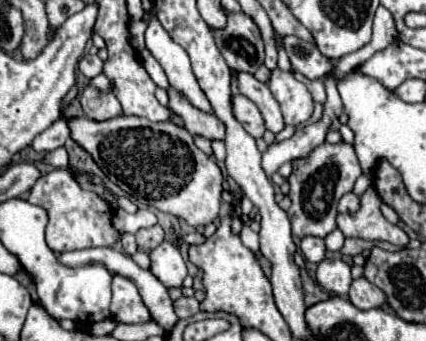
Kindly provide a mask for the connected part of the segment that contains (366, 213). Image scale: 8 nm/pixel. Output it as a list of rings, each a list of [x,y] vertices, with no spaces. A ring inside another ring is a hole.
[[[371,185],[363,195],[361,195],[361,207],[355,213],[345,213],[337,215],[337,227],[343,231],[345,237],[359,237],[367,241],[389,241],[393,245],[405,247],[409,237],[407,233],[399,227],[389,223],[381,215],[381,199],[375,187]]]

